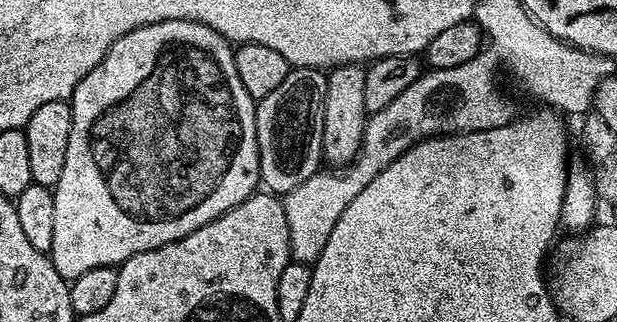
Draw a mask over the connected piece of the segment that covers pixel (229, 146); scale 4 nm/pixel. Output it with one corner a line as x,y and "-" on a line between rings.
196,20
153,22
134,28
129,34
117,38
117,42
113,42
102,62
93,70
89,70
85,78
81,78
69,103
73,114
73,130
69,130
69,150
65,150
65,170
61,170
61,178
53,189
55,193
53,246
49,253
53,266
68,282
85,274
85,270
93,270
97,266
113,268
133,258
133,254
145,254
145,250
157,250
157,246
177,242
177,238
185,238
185,234
193,234
193,230
201,230
201,226
233,210
233,206
245,202
245,198
252,196
260,187
259,147
255,133
256,101
252,100
249,90
241,86
241,78
237,75
235,48
231,41
201,22

